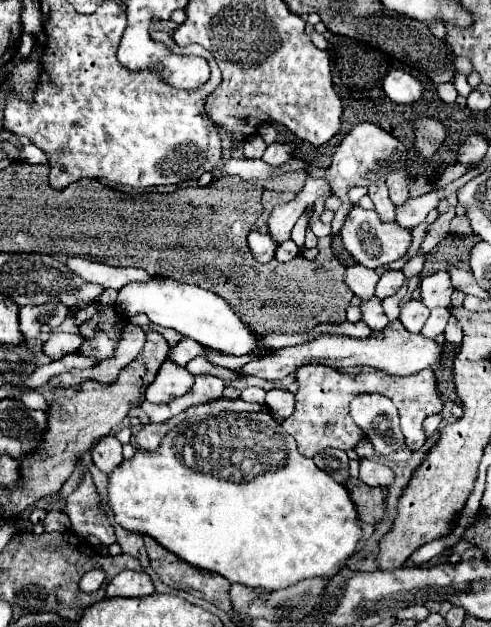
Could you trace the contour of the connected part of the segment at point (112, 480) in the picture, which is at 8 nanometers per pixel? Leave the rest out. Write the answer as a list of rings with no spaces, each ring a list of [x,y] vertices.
[[[240,413],[240,415],[204,415],[204,417],[190,417],[176,425],[166,437],[164,443],[154,451],[136,451],[132,459],[126,459],[116,467],[116,471],[108,477],[108,507],[114,511],[114,521],[128,531],[136,531],[142,535],[154,537],[162,547],[192,563],[194,567],[204,567],[208,571],[220,573],[232,583],[242,583],[246,587],[264,587],[264,589],[286,589],[304,579],[312,577],[332,577],[336,571],[344,569],[348,559],[356,553],[356,545],[362,539],[362,527],[358,525],[358,511],[350,499],[350,493],[344,485],[336,483],[328,477],[326,471],[318,469],[316,463],[304,455],[300,455],[296,441],[292,435],[284,431],[284,427],[268,413]]]

